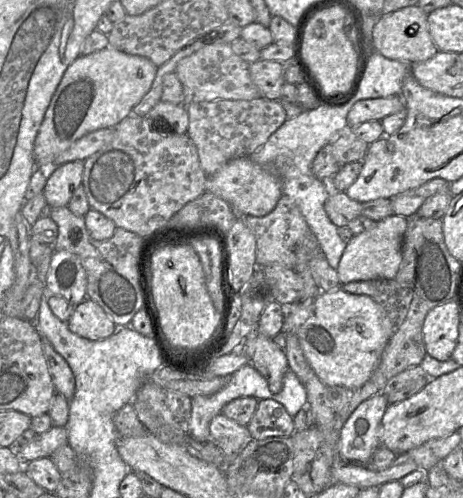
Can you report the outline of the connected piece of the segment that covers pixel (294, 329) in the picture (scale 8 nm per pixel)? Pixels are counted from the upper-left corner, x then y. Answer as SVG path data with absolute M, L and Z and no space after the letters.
M342 288L322 292L314 299L282 305L281 331L296 333L303 354L315 374L327 386L343 386L350 390L361 387L376 369L390 338L390 322L384 308L367 295L351 294Z

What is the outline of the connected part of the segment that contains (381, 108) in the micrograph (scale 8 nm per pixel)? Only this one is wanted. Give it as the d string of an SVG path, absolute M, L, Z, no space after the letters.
M400 95L361 99L350 108L347 123L349 127L353 127L368 120L382 120L385 116L404 107L405 104Z

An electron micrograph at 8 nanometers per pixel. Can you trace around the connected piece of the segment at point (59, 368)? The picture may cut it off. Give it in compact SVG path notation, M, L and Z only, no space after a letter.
M42 339L42 347L56 392L70 401L75 393L75 378L71 368L47 340Z

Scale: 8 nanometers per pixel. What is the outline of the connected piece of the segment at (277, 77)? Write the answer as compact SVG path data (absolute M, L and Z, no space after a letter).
M260 59L249 64L249 73L260 97L270 100L281 99L281 89L285 83L284 63Z

